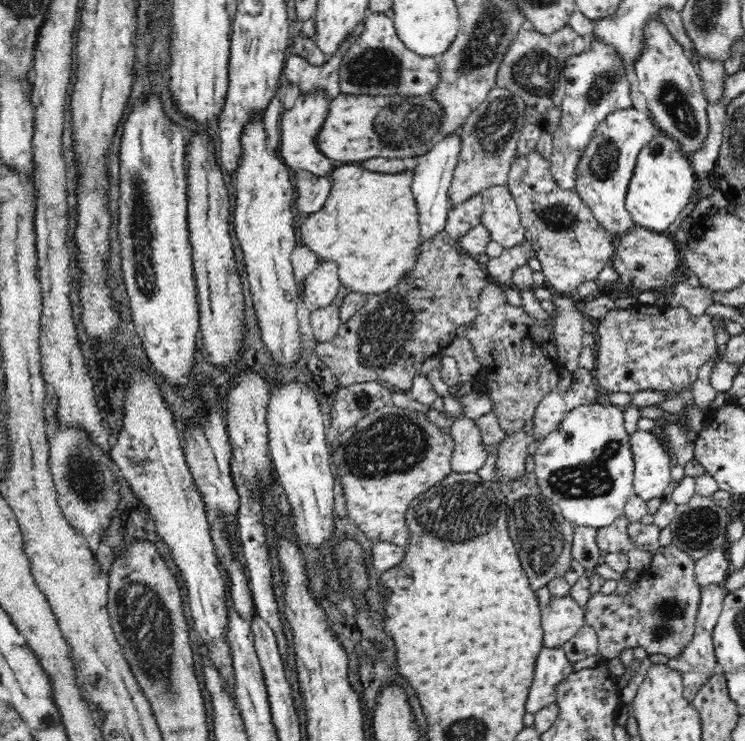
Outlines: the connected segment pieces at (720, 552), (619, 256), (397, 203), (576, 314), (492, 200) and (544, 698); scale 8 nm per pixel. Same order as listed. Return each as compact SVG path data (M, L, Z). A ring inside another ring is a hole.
M716 548L695 562L694 574L700 586L721 585L725 581L729 564L727 548Z
M636 226L617 239L611 266L619 273L617 280L620 285L645 291L659 290L666 287L680 259L681 252L668 234L654 233L645 227Z
M344 163L331 172L330 179L332 188L324 206L299 226L301 242L316 253L319 262L338 265L344 288L367 296L390 290L410 276L422 244L417 202L411 191L413 171L384 174Z
M555 294L551 300L554 304L553 309L557 311L555 319L553 319L553 333L555 336L555 345L559 356L560 366L565 372L574 372L578 370L578 358L582 354L583 348L586 346L584 340L587 338L584 326L586 325L584 313L578 311L576 307L576 298L573 295Z
M507 185L493 186L482 190L483 213L481 223L490 233L492 241L504 249L518 246L525 240L520 213Z
M563 646L542 648L537 656L534 678L525 702L525 712L534 714L555 702L556 685L572 673L572 664Z

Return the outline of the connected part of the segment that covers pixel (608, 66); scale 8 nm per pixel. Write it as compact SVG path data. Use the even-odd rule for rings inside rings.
M588 40L587 50L564 62L565 95L562 101L562 117L553 135L550 156L553 179L564 190L575 188L577 166L584 149L592 140L594 130L616 110L630 108L630 82L634 79L634 65L625 68L616 50L604 41Z

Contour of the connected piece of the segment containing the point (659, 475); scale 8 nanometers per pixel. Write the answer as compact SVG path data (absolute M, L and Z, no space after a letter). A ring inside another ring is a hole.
M650 430L634 431L630 435L630 448L635 464L633 493L646 502L654 498L662 500L671 482L675 460Z

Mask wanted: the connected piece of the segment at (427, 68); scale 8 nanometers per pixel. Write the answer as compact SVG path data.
M370 13L364 18L364 26L350 50L342 58L339 66L339 78L342 94L365 94L366 96L394 96L401 94L405 97L422 96L431 93L440 80L438 59L420 57L398 38L394 22L384 13Z

